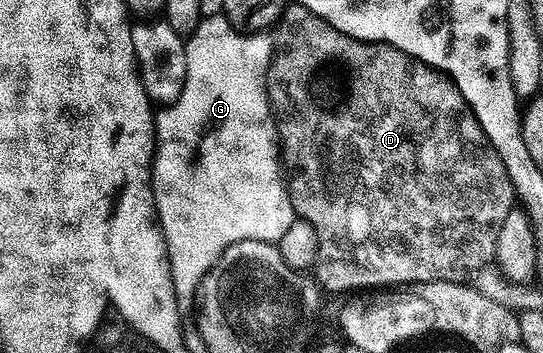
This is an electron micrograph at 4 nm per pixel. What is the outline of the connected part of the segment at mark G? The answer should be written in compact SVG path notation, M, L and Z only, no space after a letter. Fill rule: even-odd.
M204 16L200 19L195 31L186 37L187 53L185 54L185 82L179 97L170 104L160 107L154 113L155 149L151 157L151 198L155 207L155 214L159 230L162 233L163 245L167 252L167 265L170 268L171 286L175 295L175 303L180 313L192 311L193 301L196 299L199 283L211 267L219 261L219 256L233 242L246 240L270 240L278 242L281 234L289 230L296 220L295 211L287 197L287 186L284 173L281 171L281 149L279 147L279 131L275 128L275 117L271 114L271 103L267 101L267 67L271 64L273 55L273 40L266 31L241 32L234 28L227 17Z

